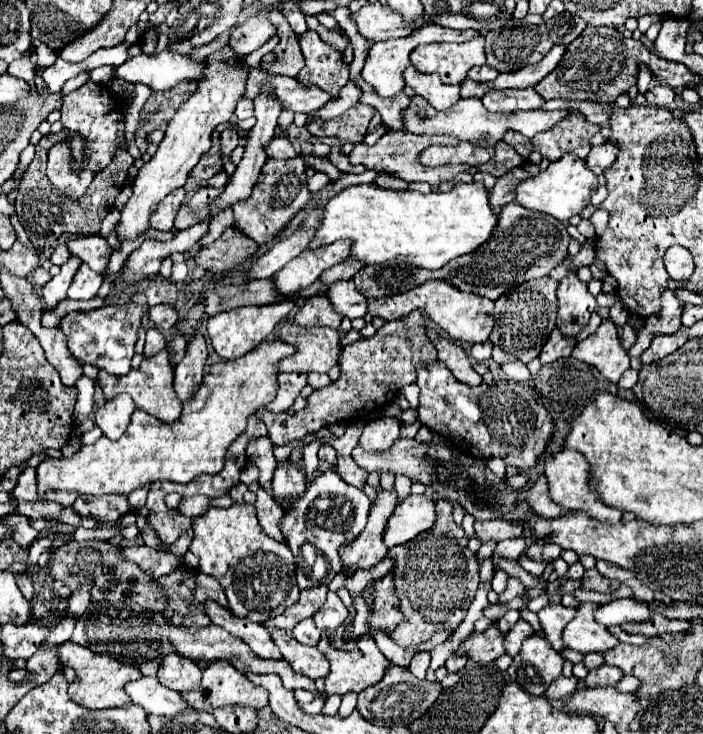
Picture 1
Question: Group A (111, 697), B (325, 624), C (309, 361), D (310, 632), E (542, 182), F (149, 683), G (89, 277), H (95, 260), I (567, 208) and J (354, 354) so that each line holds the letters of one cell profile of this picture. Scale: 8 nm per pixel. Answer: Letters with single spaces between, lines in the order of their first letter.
A
B
C
D
E I
F
G
H
J

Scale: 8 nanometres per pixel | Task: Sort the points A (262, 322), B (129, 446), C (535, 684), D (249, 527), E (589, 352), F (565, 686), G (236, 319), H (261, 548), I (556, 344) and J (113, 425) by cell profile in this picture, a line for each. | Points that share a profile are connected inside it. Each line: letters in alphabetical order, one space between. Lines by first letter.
A G
B
C
D H
E
F
I
J

